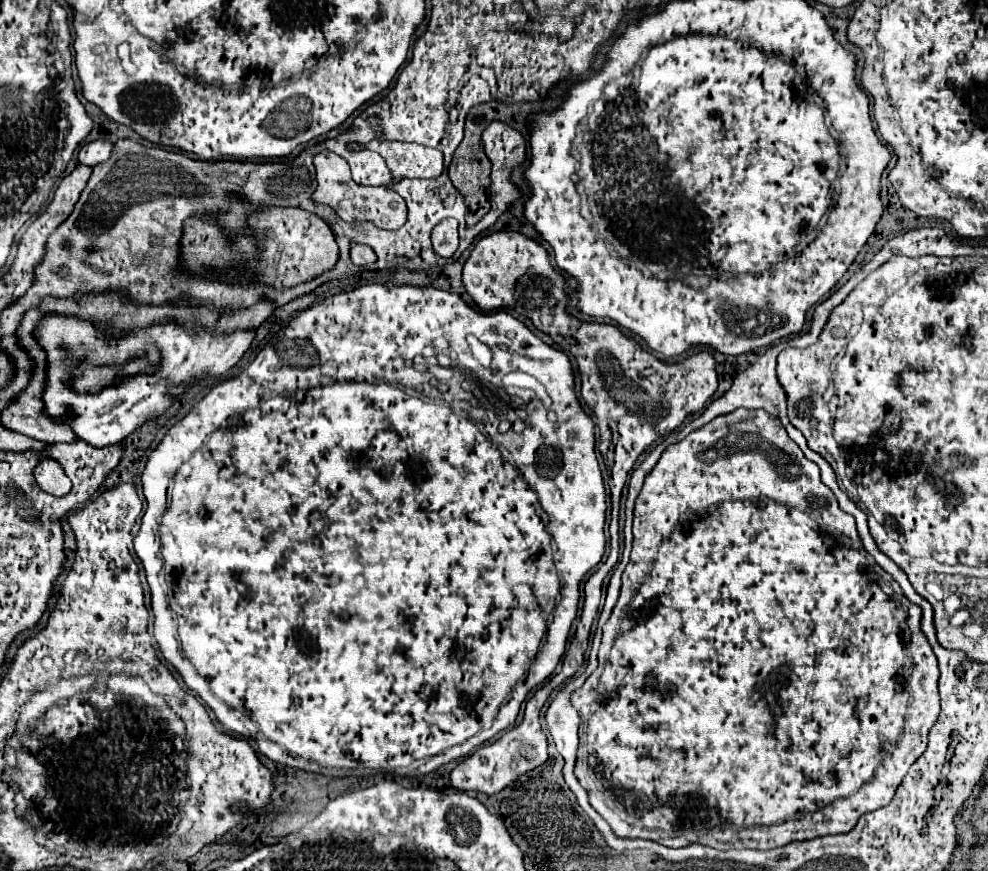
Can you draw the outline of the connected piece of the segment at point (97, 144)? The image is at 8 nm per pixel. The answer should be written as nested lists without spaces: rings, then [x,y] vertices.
[[[94,139],[80,149],[78,163],[94,167],[98,163],[104,163],[110,157],[110,151],[112,151],[112,143],[108,139]]]

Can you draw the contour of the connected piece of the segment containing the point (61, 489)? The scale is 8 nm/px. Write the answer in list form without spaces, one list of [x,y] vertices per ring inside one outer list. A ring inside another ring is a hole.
[[[42,457],[34,469],[34,479],[42,491],[56,497],[67,495],[72,487],[71,480],[64,473],[60,463],[50,457]]]

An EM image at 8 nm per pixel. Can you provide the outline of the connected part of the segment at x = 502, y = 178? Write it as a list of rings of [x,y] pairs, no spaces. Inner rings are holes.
[[[494,121],[494,123],[490,123],[484,130],[484,133],[482,133],[482,142],[486,155],[488,155],[492,164],[490,174],[491,209],[490,213],[488,213],[484,219],[480,219],[474,227],[470,227],[470,229],[464,227],[464,229],[462,229],[462,245],[460,245],[460,249],[466,249],[464,245],[470,245],[472,239],[474,239],[478,233],[482,233],[482,231],[488,229],[490,225],[494,225],[494,221],[496,221],[512,203],[516,203],[516,201],[522,197],[520,189],[512,183],[510,175],[512,175],[514,167],[518,167],[518,165],[522,165],[522,163],[526,161],[526,139],[524,139],[524,135],[518,133],[516,129],[504,125],[504,123]]]

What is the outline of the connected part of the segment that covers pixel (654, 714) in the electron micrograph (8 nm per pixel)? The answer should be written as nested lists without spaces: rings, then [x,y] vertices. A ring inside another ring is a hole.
[[[736,409],[730,415],[712,419],[702,429],[692,431],[680,443],[670,445],[662,453],[660,461],[650,471],[650,475],[644,479],[644,487],[634,507],[632,533],[634,533],[634,547],[632,547],[630,563],[626,565],[626,571],[622,573],[620,597],[614,607],[614,613],[610,615],[608,625],[604,625],[604,637],[602,637],[602,645],[598,653],[600,665],[588,677],[586,681],[588,685],[582,687],[582,691],[586,689],[594,691],[598,683],[598,691],[596,691],[598,697],[590,705],[578,705],[580,717],[584,719],[584,725],[586,725],[588,763],[590,763],[590,787],[586,789],[596,791],[594,787],[600,787],[598,793],[604,795],[606,801],[602,801],[598,793],[592,793],[592,807],[602,813],[602,817],[608,821],[612,831],[620,837],[650,839],[648,817],[652,817],[652,813],[658,811],[658,807],[662,807],[662,845],[666,847],[704,843],[720,851],[774,849],[792,841],[814,839],[820,835],[848,833],[856,825],[860,815],[888,805],[892,801],[896,787],[902,783],[912,763],[926,751],[928,731],[934,727],[940,715],[940,699],[938,699],[938,687],[936,687],[936,679],[938,679],[936,655],[932,653],[932,647],[928,645],[926,637],[920,631],[921,608],[904,597],[898,583],[882,567],[876,565],[874,559],[866,555],[866,551],[852,547],[852,543],[862,545],[858,539],[854,517],[846,515],[838,507],[834,493],[820,481],[818,465],[808,461],[804,453],[798,451],[798,445],[786,435],[786,429],[780,423],[780,419],[762,409],[754,409],[754,411]],[[692,509],[696,511],[696,515],[690,516]],[[852,717],[858,717],[858,723],[852,723]],[[848,785],[858,787],[858,791],[846,791]]]

